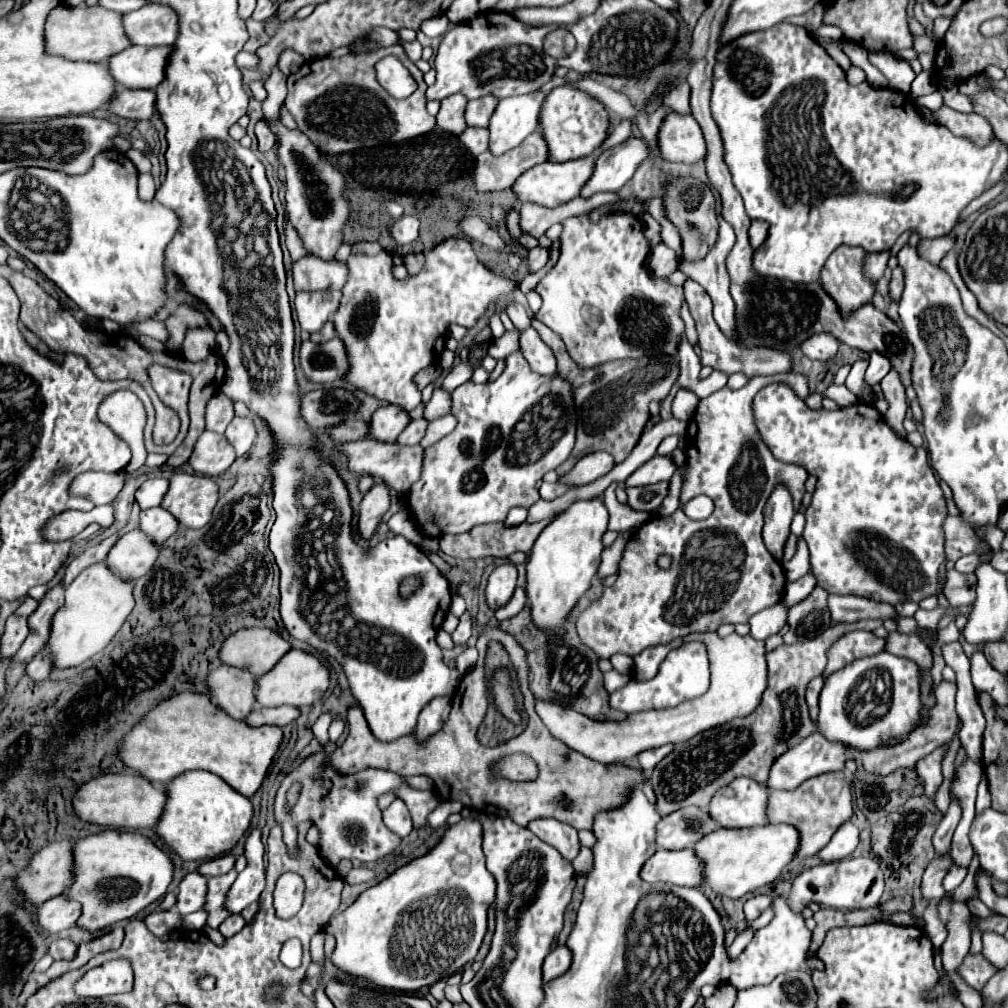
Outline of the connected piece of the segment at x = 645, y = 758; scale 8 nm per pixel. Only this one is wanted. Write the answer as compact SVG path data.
M666 744L666 746L660 746L660 748L652 748L652 750L644 750L638 754L638 762L642 766L642 770L646 772L652 772L654 766L672 750L674 746L672 744Z

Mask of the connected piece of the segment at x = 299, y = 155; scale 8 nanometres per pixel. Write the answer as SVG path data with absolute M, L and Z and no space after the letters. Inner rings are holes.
M272 66L270 78L264 82L268 96L262 102L264 120L270 124L274 136L278 138L276 154L280 158L280 164L284 164L286 170L286 210L288 210L288 222L296 228L300 234L300 240L304 248L322 258L330 260L342 246L344 228L350 222L352 206L348 198L348 186L342 176L342 172L330 164L324 154L300 132L300 130L288 130L280 122L280 104L286 98L286 76L278 70L278 66Z

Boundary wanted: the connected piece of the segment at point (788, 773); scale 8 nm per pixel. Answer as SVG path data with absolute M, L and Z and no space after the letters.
M814 732L814 734L810 734L810 738L802 740L798 746L794 746L794 750L788 750L786 754L782 754L782 758L776 758L766 784L770 786L770 790L794 790L794 788L798 788L798 784L802 784L808 778L814 778L814 776L820 776L826 772L844 770L846 760L848 760L848 756L846 756L846 748L842 744L826 742L826 738L822 738L822 734Z

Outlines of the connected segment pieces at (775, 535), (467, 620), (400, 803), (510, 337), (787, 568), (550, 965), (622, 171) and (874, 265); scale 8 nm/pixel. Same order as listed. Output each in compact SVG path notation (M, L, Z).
M784 484L776 486L764 506L764 532L762 532L764 544L776 560L780 560L782 556L782 546L790 534L792 516L794 502L790 490Z
M464 612L464 614L460 616L458 628L452 632L452 640L454 640L456 644L466 644L466 640L472 636L472 626L474 626L472 620L474 620L474 618L472 618L470 612Z
M396 800L394 804L390 804L384 812L382 812L382 816L384 816L384 824L392 830L392 832L396 832L398 836L408 836L410 832L412 832L412 818L410 818L410 812L408 812L408 808L406 808L406 804L404 804L404 800Z
M505 312L500 314L500 319L506 331L502 337L491 342L488 348L488 355L497 360L505 359L508 355L520 349L520 333L515 329L512 321Z
M802 536L798 538L798 548L796 548L794 558L784 564L784 572L786 572L786 580L788 580L788 582L796 582L796 580L800 580L804 574L810 572L808 546L806 546L806 540L804 540Z
M566 946L554 948L554 950L546 956L544 966L542 966L542 978L544 978L544 982L550 982L550 980L562 976L562 974L570 968L570 964L572 964L572 954L570 954L570 950L568 950Z
M630 136L626 142L604 150L594 166L590 182L582 188L582 196L588 198L596 192L618 192L648 158L648 146L642 138Z
M890 252L868 254L868 258L866 258L866 264L864 264L866 276L868 276L870 280L880 280L880 278L882 278L882 274L884 274L884 270L886 270L888 258L890 258Z

